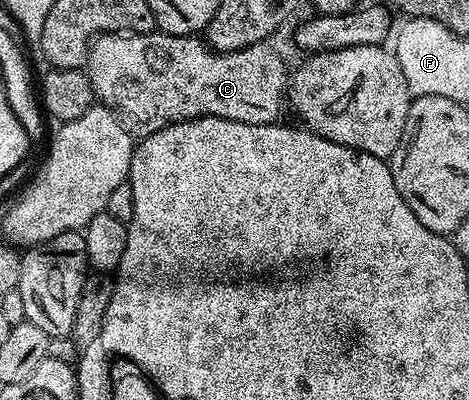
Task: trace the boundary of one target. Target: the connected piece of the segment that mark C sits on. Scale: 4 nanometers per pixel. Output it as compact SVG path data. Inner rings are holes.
M154 31L152 33L102 33L90 44L87 50L87 76L90 86L93 89L94 98L105 108L109 109L114 115L121 120L123 127L134 138L150 137L155 131L159 131L168 125L174 125L180 121L190 121L196 117L218 117L219 119L231 119L239 123L251 123L252 125L272 125L280 122L281 108L287 105L287 86L291 76L290 70L285 70L285 65L281 62L281 57L273 49L268 49L268 44L262 43L243 47L241 50L233 50L230 53L217 52L212 49L200 36L180 37L179 35L171 35L170 33L162 33Z

